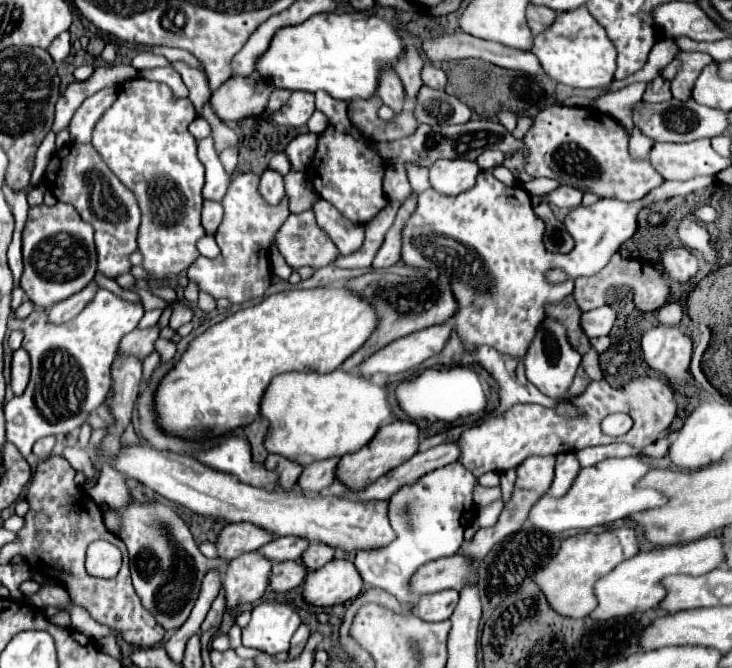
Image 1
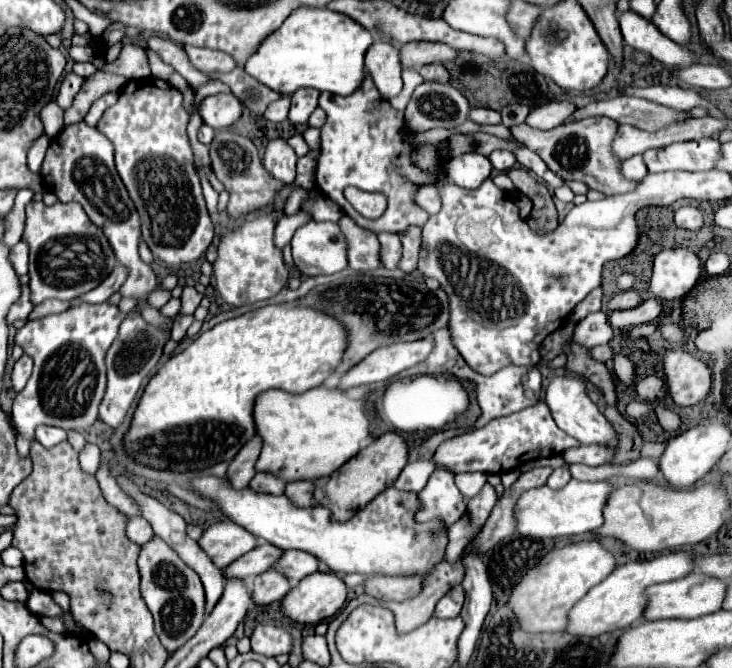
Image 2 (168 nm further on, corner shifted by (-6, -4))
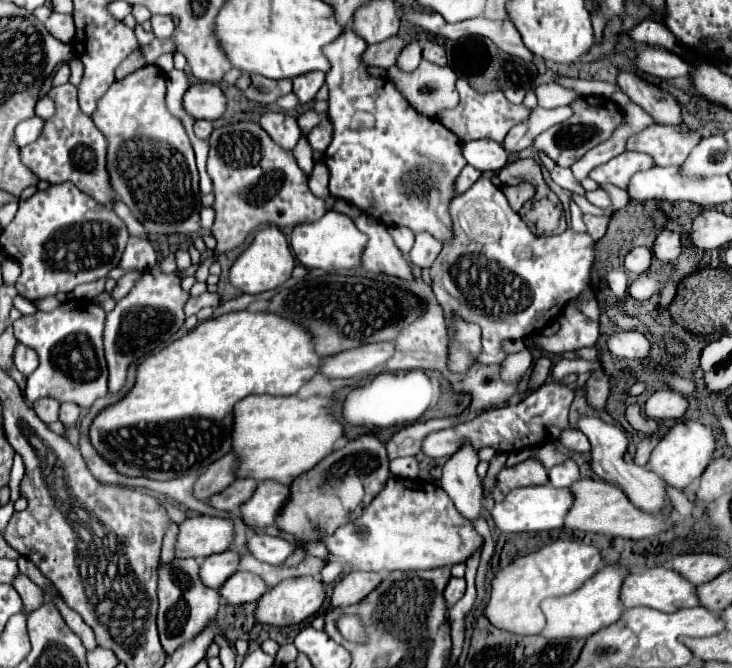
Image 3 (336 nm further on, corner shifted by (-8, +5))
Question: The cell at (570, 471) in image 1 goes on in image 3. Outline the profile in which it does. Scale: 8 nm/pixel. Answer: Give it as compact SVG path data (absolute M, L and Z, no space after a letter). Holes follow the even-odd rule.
M565 461L561 465L555 465L551 471L549 471L549 483L553 487L569 487L573 481L579 481L581 475L579 475L579 467L575 461Z

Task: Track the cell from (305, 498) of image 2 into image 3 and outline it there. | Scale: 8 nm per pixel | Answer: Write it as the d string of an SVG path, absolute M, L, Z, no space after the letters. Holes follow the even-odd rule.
M263 481L253 491L251 499L247 499L239 507L239 515L247 527L265 529L275 523L287 497L289 497L287 485L281 485L277 481Z

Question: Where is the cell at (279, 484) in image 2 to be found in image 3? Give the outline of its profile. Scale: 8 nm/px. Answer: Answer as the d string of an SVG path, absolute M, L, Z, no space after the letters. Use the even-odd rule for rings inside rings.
M235 479L225 491L207 499L207 503L219 511L233 511L253 495L255 487L257 487L257 481L253 479Z

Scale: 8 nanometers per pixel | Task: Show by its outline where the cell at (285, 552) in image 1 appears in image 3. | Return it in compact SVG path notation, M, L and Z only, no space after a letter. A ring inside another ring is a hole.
M223 551L217 555L209 555L203 565L199 567L199 579L205 583L205 587L219 589L225 579L229 579L239 565L239 555L231 551Z

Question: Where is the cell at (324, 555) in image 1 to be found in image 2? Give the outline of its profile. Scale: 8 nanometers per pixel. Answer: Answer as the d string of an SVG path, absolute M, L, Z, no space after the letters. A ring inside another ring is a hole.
M287 550L273 566L273 570L283 572L291 582L299 582L319 570L319 560L303 550Z

